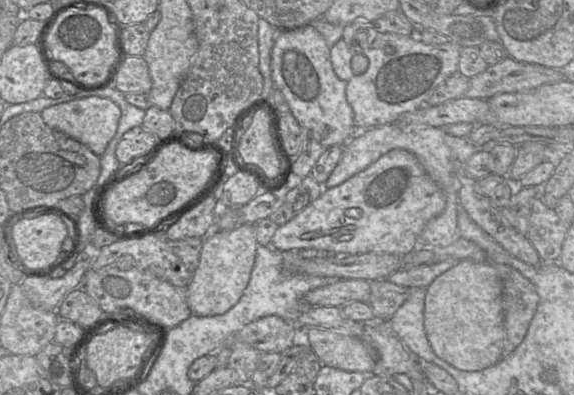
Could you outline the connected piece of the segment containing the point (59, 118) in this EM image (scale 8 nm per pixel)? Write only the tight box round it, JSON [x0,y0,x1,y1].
[41,96,121,156]

